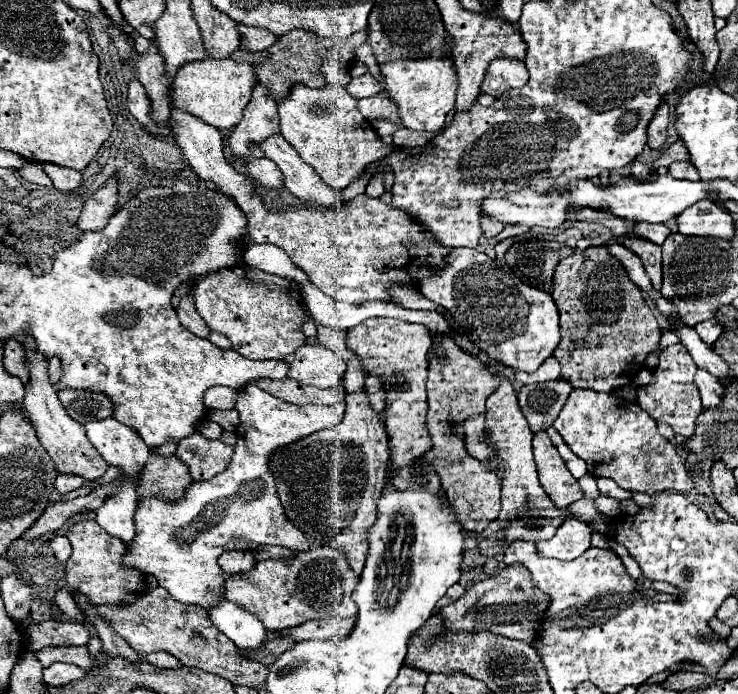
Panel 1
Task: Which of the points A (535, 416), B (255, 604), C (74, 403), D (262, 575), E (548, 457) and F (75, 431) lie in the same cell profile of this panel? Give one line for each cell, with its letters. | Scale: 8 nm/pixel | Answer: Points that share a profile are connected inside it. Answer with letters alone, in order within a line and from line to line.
A
B D
C
E
F

